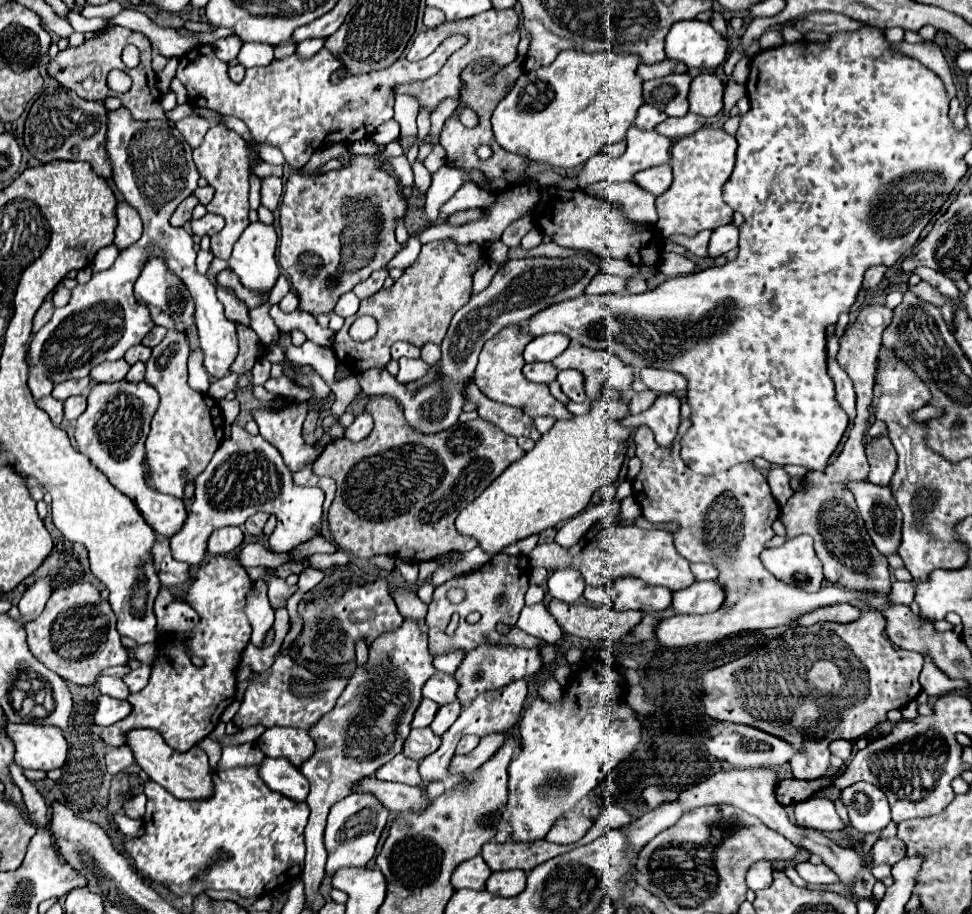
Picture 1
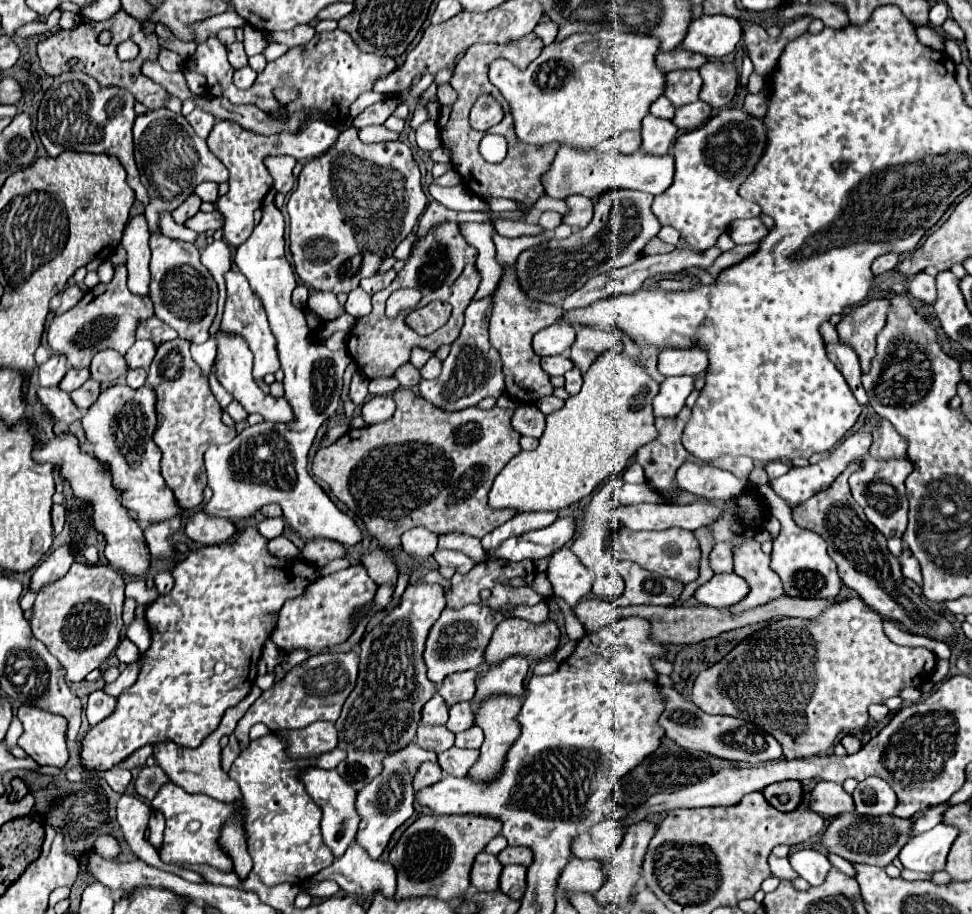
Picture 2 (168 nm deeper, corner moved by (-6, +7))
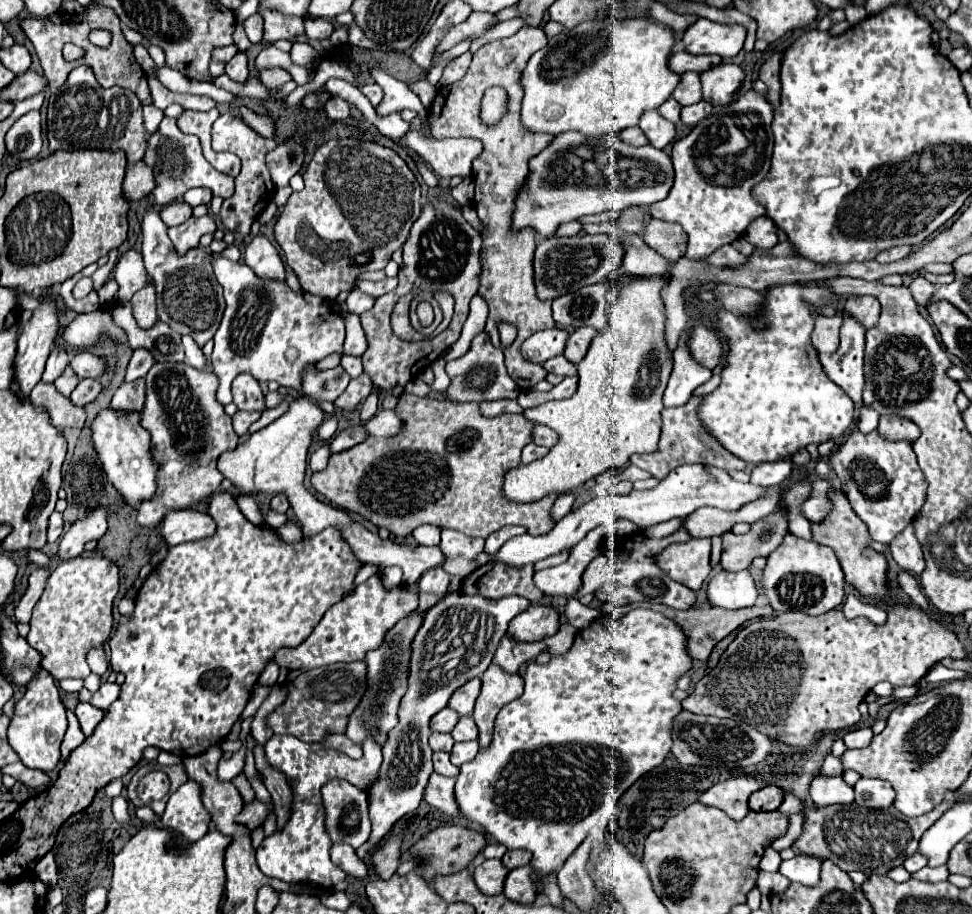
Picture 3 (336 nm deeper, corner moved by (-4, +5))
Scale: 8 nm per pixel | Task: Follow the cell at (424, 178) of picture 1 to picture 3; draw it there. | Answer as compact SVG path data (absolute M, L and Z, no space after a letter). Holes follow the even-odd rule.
M379 67L369 69L369 73L371 73L373 81L375 81L377 85L381 85L383 91L385 91L385 99L383 99L383 101L379 103L379 107L377 107L377 111L379 111L381 115L393 113L393 111L401 111L401 109L415 109L417 115L425 119L425 127L427 127L427 109L423 107L423 103L419 101L419 97L407 87L407 83L397 81L395 77L387 75L387 73L385 73L383 69L379 69Z

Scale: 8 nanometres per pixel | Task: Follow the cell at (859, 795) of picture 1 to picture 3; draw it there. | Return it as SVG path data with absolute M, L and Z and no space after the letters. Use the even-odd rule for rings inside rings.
M859 779L855 783L855 803L861 807L889 807L895 801L891 783L883 779Z

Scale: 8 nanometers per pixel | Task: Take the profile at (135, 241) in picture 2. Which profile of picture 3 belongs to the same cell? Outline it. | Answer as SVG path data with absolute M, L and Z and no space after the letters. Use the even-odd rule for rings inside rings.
M153 285L143 287L141 291L137 291L131 299L133 305L133 315L139 323L141 329L149 329L153 327L153 323L157 323L157 311L155 311L155 289Z

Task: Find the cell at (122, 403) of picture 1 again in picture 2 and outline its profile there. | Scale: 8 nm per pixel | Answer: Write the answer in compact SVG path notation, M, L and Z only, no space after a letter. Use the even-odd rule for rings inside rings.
M117 383L113 387L105 387L95 405L91 405L87 415L81 419L87 441L93 445L95 457L109 465L113 485L123 493L123 505L133 511L143 525L167 521L167 517L175 517L175 513L181 513L175 495L159 473L161 451L153 441L157 425L155 403L155 391L151 391L147 385L131 389L129 385Z

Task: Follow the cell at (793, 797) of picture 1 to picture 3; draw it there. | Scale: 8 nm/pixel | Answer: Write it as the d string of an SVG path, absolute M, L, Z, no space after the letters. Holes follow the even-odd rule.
M769 785L769 787L763 787L761 791L755 791L749 797L749 809L751 811L775 811L781 801L783 801L783 791L775 785Z

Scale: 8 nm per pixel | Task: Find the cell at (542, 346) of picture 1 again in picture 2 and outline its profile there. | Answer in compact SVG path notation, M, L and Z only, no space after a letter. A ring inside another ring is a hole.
M559 321L557 325L549 325L535 333L533 349L539 357L545 355L561 355L565 353L575 341L575 329L569 323Z

